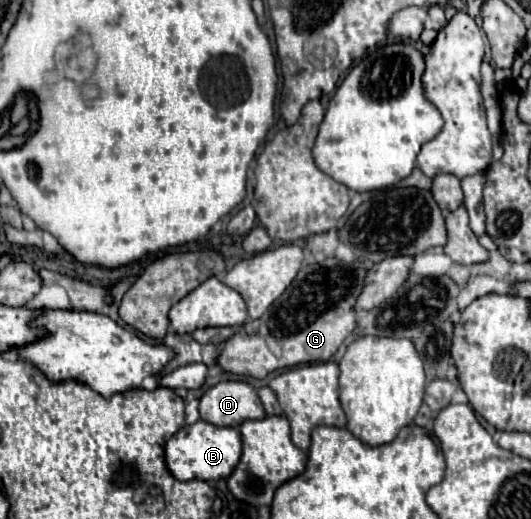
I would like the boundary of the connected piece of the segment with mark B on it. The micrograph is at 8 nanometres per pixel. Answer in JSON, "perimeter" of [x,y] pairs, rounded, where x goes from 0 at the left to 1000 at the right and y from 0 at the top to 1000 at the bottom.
{"perimeter":[[[373,809],[362,821],[339,825],[313,852],[313,894],[335,925],[414,925],[429,921],[456,875],[456,844],[444,825],[414,825]]]}

